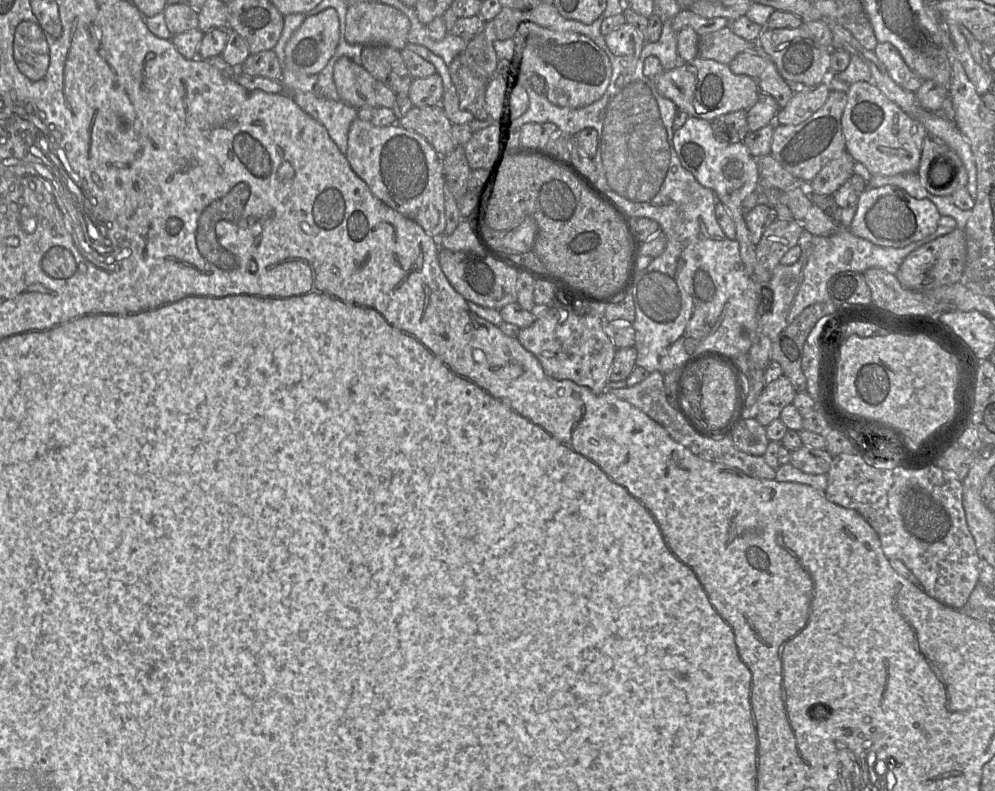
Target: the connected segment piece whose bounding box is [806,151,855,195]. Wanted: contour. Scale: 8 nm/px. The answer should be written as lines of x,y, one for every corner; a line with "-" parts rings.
845,151
828,164
809,183
809,193
834,195
834,193
853,175
855,160

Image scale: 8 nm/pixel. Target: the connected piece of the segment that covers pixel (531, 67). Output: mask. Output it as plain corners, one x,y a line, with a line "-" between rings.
537,24
515,27
511,38
516,61
528,77
545,80
548,100
558,107
580,108
599,100
612,77
606,53
589,37
576,32
558,32

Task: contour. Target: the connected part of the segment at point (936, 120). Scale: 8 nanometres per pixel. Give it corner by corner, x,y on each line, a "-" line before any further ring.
920,105
916,110
908,112
908,115
919,121
924,126
928,134
934,135
943,140
959,155
967,171
968,182
966,189
971,198
975,200
977,194
977,179
974,157
968,140
957,128
955,123
940,117
934,112
923,109

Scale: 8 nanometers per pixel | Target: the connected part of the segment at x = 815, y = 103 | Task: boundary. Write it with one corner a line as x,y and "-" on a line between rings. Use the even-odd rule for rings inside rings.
826,81
810,91
794,91
786,107
779,110
779,125
798,125
823,107
829,96

